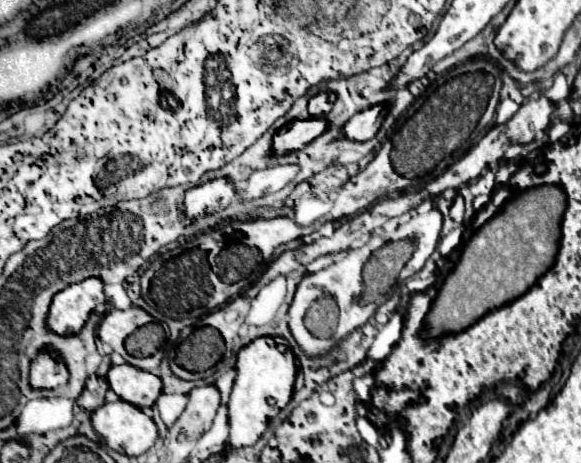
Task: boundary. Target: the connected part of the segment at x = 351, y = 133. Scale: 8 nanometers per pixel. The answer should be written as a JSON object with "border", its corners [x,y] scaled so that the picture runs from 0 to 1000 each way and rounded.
{"border":[[[649,222],[649,227],[639,227],[635,235],[614,244],[604,261],[597,261],[590,274],[590,287],[611,305],[632,305],[645,292],[645,283],[656,274],[656,266],[659,266],[659,227]]]}

